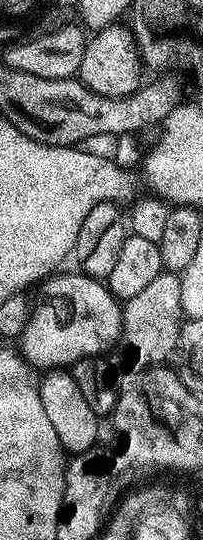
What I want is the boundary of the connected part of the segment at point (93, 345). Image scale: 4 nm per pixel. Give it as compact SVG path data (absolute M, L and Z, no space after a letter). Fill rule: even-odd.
M54 273L36 288L37 300L32 300L28 308L25 327L19 336L19 354L30 368L37 369L65 369L78 363L80 359L100 356L120 338L122 304L114 299L108 286L102 280L92 279L90 275L74 273L61 275Z

